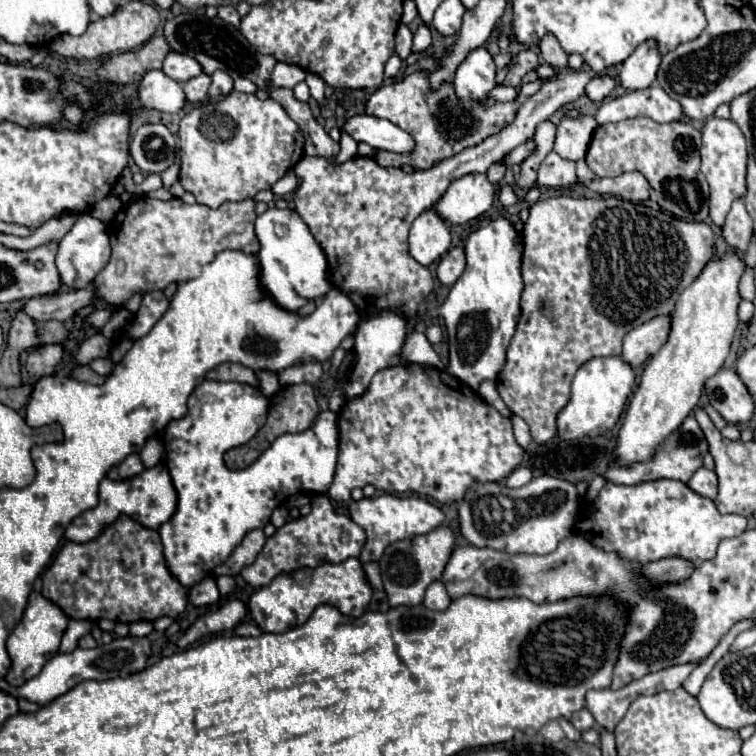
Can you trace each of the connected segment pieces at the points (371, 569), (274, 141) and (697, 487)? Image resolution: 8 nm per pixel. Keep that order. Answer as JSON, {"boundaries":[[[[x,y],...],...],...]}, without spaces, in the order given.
{"boundaries":[[[[368,562],[364,564],[364,572],[366,572],[366,578],[368,578],[368,584],[376,590],[382,588],[382,580],[380,580],[380,570],[378,570],[378,564],[376,562]]],[[[230,92],[222,102],[196,106],[188,112],[180,122],[180,150],[182,150],[182,164],[180,164],[180,184],[186,192],[196,196],[198,204],[206,204],[210,208],[218,208],[224,202],[238,202],[254,198],[260,190],[270,190],[286,170],[290,170],[302,156],[302,132],[298,124],[286,114],[286,110],[272,98],[256,98],[254,94]]],[[[706,468],[696,470],[694,476],[688,480],[688,486],[696,494],[700,494],[704,498],[710,498],[710,500],[714,500],[716,494],[718,494],[718,478],[712,470],[706,470]]]]}

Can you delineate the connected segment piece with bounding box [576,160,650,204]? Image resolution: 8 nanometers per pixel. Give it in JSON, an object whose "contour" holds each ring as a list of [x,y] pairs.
{"contour":[[[580,160],[576,164],[576,168],[578,168],[578,172],[576,172],[578,182],[596,194],[618,196],[618,198],[634,202],[634,204],[644,202],[648,198],[650,184],[640,172],[624,172],[622,176],[614,176],[614,178],[600,178],[586,166],[584,160]]]}

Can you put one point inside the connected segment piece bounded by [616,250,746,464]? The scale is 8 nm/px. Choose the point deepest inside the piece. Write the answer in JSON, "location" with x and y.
{"location":[703,323]}

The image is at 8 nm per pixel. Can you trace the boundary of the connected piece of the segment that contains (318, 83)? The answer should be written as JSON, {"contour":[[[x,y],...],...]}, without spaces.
{"contour":[[[312,72],[306,74],[306,84],[310,86],[310,94],[312,98],[316,98],[320,104],[324,102],[324,80]]]}

